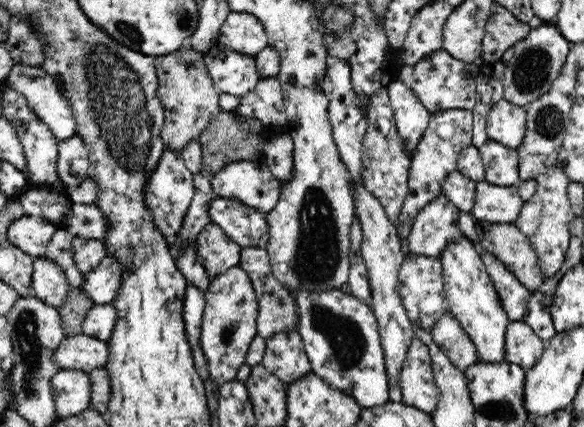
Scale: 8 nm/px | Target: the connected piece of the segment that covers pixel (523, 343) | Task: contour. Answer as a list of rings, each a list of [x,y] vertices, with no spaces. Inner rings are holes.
[[[511,321],[505,332],[504,360],[526,371],[540,360],[545,345],[546,342],[526,322]]]

